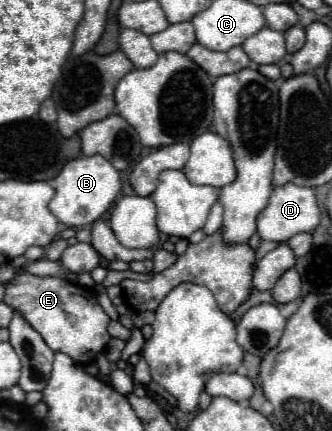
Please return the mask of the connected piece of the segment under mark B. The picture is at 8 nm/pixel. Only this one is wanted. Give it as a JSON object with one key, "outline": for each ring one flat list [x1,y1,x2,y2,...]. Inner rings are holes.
{"outline":[[81,156,81,158,69,160,63,166,59,176,53,180,53,186,55,186,55,196,49,202,49,210,65,226,83,228,99,220,109,210,109,206,113,204,113,200,121,190,121,180,119,180,119,172,103,156,89,156,89,158]]}

